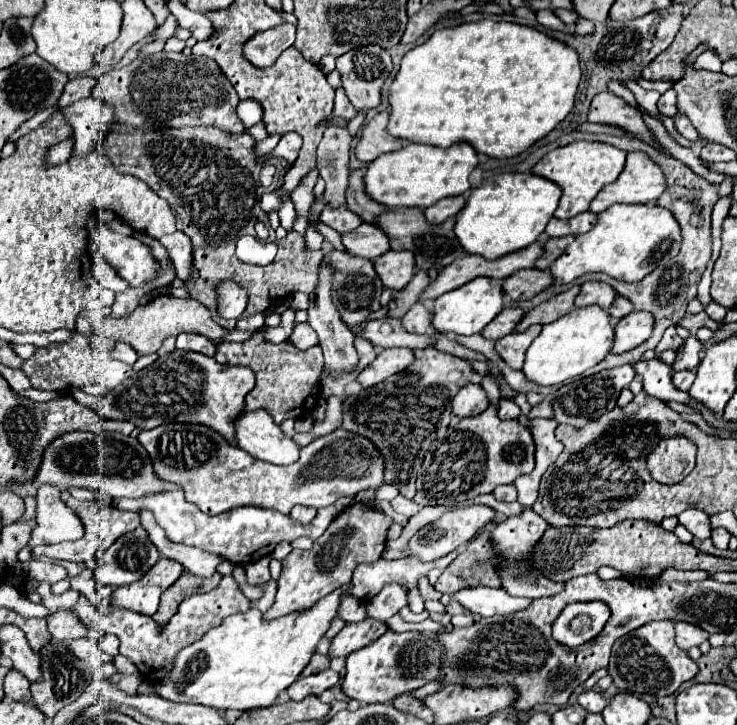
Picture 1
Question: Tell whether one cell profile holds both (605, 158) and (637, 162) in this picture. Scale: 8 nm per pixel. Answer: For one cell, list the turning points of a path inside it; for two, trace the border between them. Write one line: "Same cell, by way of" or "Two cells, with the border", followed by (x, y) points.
Two cells, with the border (589, 210), (594, 197), (606, 185), (610, 185), (610, 183), (618, 180), (626, 166), (628, 152)

